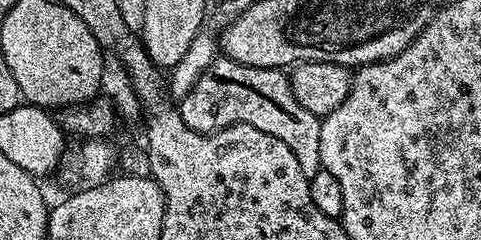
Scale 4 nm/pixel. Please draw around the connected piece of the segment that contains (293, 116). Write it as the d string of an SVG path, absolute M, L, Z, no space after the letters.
M218 59L207 67L189 94L180 98L179 108L183 123L191 131L214 133L229 125L259 127L259 131L267 131L267 135L275 135L275 139L291 147L306 177L314 177L322 169L319 159L321 118L311 115L311 111L295 99L289 78L280 68L264 69Z

